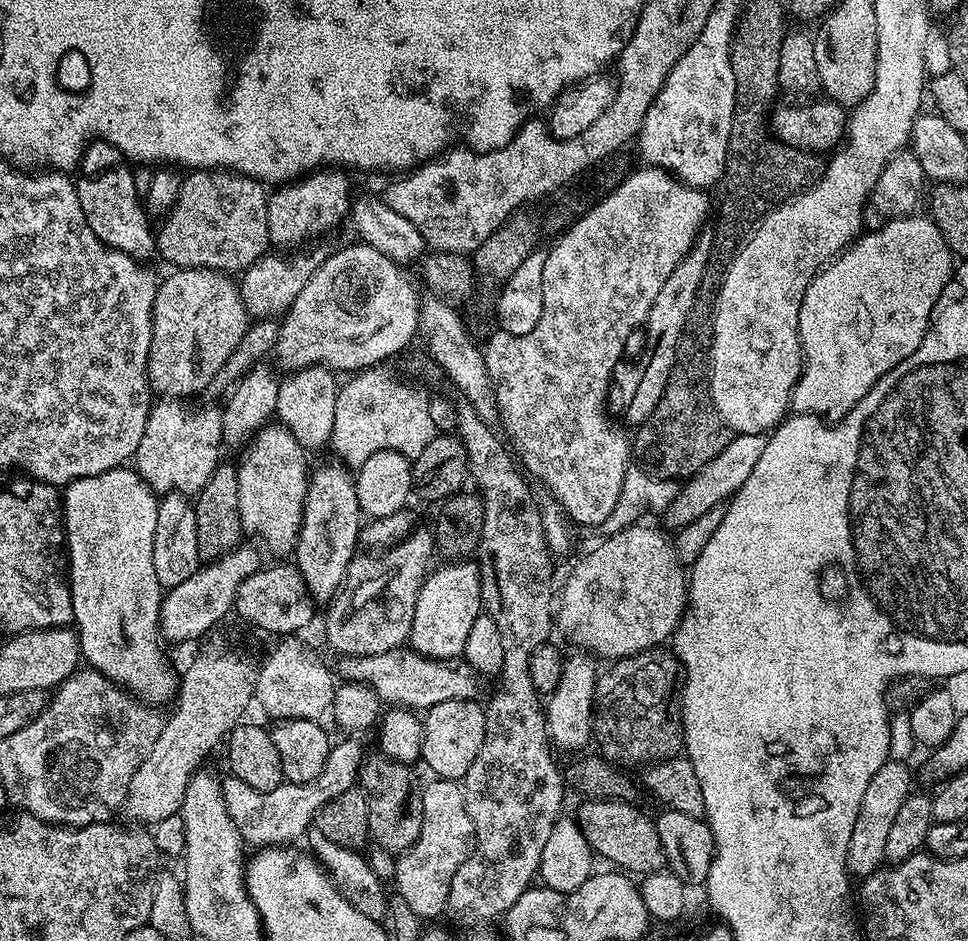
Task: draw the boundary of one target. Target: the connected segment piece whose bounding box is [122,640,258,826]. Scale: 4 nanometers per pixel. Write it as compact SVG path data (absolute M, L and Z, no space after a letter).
M216 640L208 644L188 664L188 669L182 672L178 680L178 691L174 697L176 709L167 713L162 734L158 734L158 742L154 742L154 750L146 754L146 762L138 766L134 778L130 782L128 797L124 799L123 815L128 815L129 821L140 826L155 826L162 818L170 818L179 813L182 798L186 794L186 786L190 786L190 778L201 771L204 759L212 750L219 746L228 733L245 719L244 711L253 707L256 694L257 661L252 661L244 652L231 648L228 644Z

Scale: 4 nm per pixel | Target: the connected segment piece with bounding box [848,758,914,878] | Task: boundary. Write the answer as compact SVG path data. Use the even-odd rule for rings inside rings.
M903 760L888 761L870 778L870 786L866 786L866 795L862 797L862 806L858 810L858 818L854 818L854 830L850 834L848 847L848 871L853 877L869 876L885 863L886 837L890 835L890 826L902 802L913 791L912 776L908 773L909 765Z

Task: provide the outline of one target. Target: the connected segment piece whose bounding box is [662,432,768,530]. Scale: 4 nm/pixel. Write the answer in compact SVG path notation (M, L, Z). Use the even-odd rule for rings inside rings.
M763 432L758 434L736 434L729 439L727 446L718 454L718 458L710 458L710 462L702 470L683 481L682 487L677 491L674 499L662 513L662 519L672 527L679 530L690 526L694 518L706 514L706 510L721 507L731 500L734 493L750 478L758 458L762 458L762 450L766 450L768 436Z

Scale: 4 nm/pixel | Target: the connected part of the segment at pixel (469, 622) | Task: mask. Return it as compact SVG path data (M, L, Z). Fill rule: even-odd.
M468 560L441 563L441 568L434 567L424 577L424 583L417 594L417 606L414 608L413 626L409 632L410 647L415 652L429 656L431 660L455 660L463 657L466 637L474 626L474 618L482 615L480 603L480 565Z

